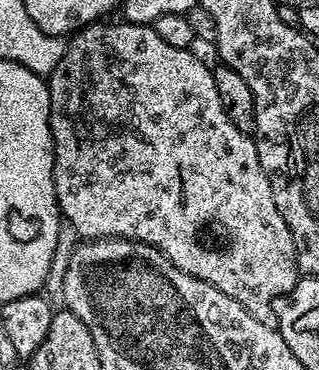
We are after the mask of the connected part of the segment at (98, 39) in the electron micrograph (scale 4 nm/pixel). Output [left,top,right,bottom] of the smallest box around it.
[49,22,301,328]

